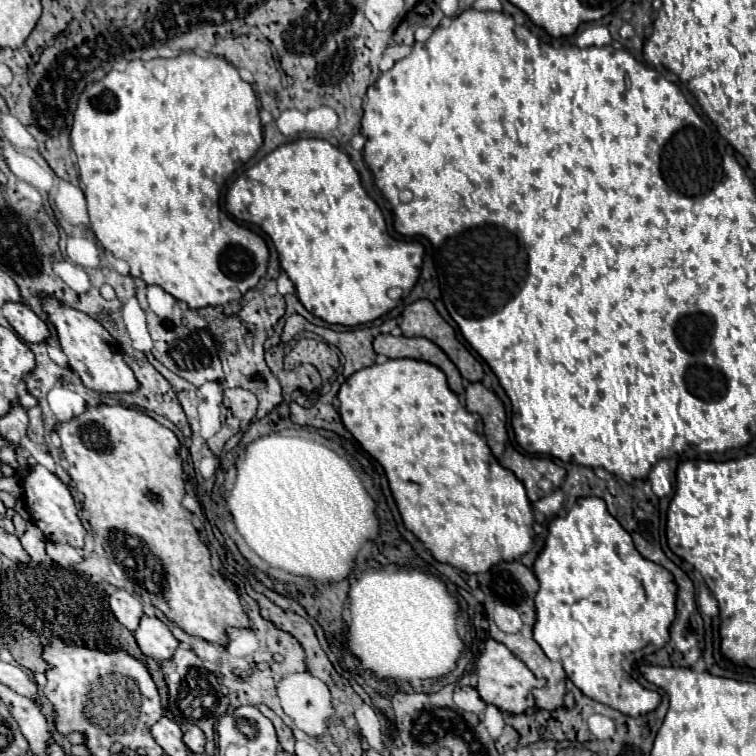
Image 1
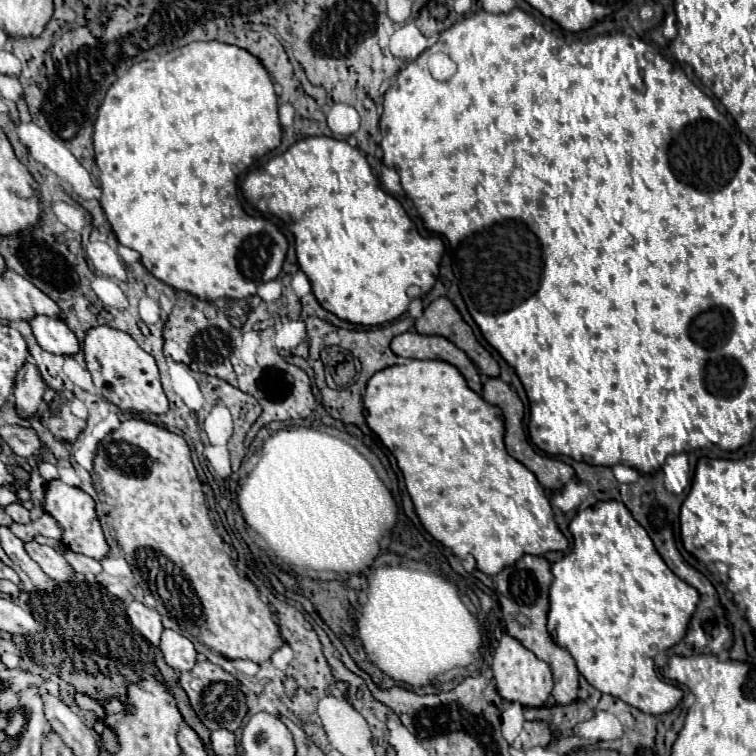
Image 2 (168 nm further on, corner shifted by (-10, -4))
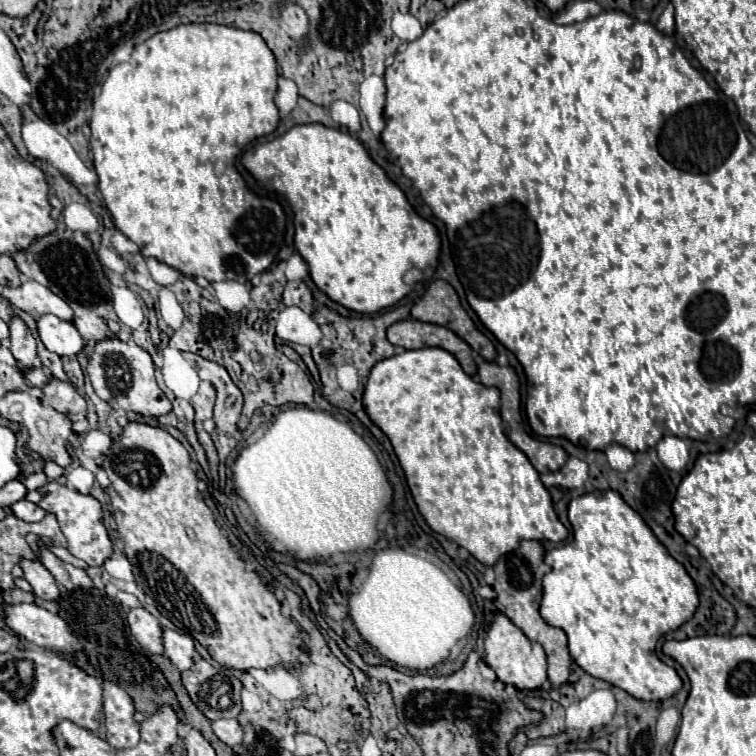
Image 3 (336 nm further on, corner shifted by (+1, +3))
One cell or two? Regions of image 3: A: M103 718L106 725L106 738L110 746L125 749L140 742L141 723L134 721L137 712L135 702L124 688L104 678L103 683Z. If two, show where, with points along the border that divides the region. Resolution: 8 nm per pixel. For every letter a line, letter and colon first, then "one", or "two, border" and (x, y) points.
A: one

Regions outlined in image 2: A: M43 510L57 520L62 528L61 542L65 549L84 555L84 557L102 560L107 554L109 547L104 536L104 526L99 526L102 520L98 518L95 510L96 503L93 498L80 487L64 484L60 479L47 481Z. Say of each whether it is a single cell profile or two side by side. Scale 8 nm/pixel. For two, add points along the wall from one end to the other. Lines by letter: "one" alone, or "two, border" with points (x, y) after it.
A: one

